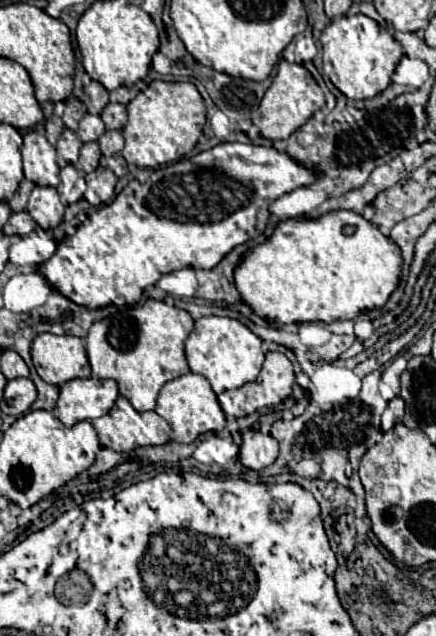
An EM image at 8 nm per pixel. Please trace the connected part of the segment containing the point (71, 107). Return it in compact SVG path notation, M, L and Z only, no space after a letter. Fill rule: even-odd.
M75 97L67 99L65 101L65 113L63 113L65 127L71 129L71 131L77 131L77 125L79 125L79 121L81 121L81 117L85 113L87 113L87 109L85 109L85 105L79 99L75 99Z

